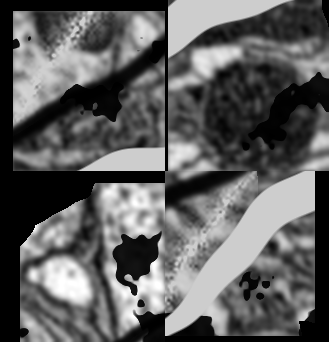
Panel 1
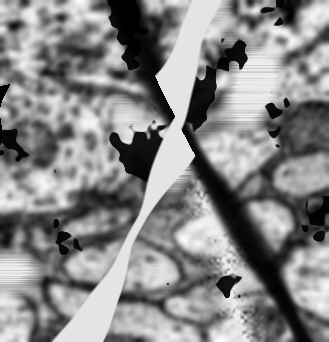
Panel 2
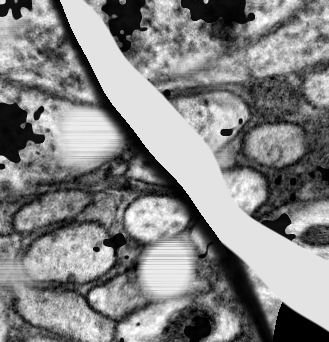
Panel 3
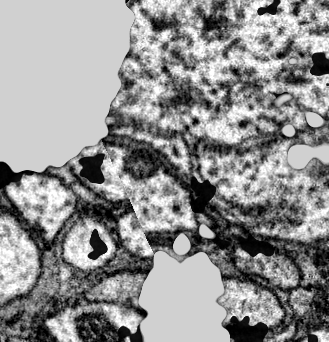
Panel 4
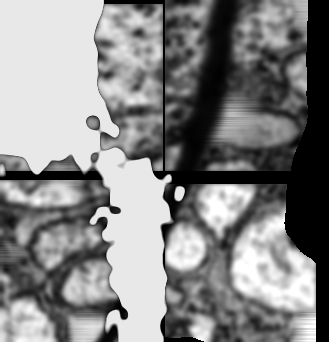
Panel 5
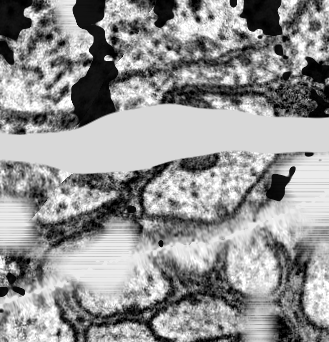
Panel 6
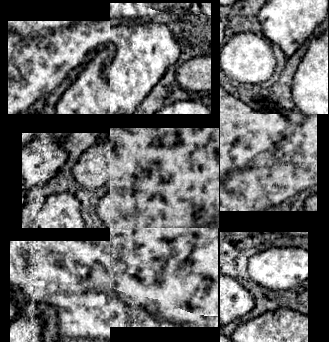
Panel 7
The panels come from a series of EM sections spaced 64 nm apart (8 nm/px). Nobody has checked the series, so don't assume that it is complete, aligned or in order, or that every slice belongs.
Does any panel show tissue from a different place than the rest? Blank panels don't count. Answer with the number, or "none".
1

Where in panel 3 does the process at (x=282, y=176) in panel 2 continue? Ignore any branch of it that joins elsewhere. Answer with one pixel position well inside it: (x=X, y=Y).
(x=278, y=144)

